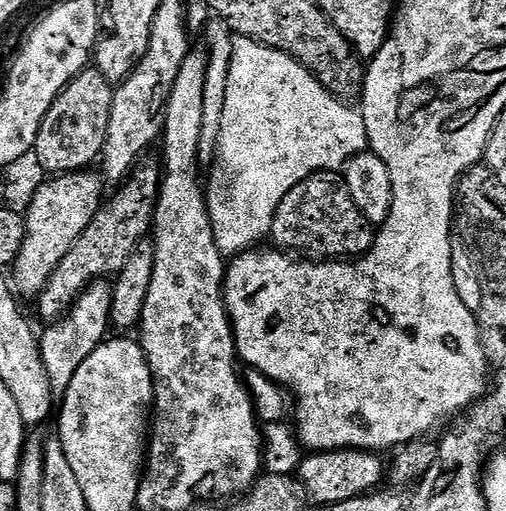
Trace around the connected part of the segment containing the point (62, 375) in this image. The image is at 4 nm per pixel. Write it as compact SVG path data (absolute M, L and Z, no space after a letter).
M94 280L77 295L72 306L61 315L60 318L50 321L45 331L40 331L39 347L41 349L41 360L45 369L45 377L50 383L58 382L61 388L68 386L71 376L79 368L95 348L106 341L110 333L109 321L110 301L113 292L110 283L105 280Z

